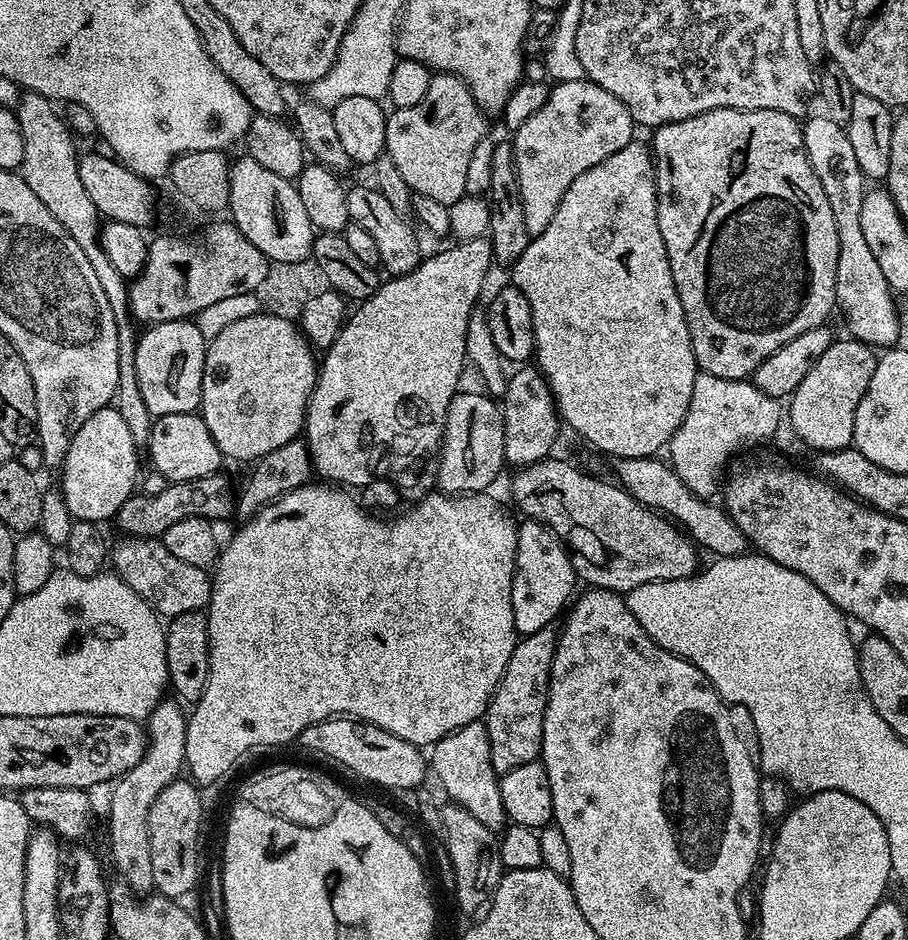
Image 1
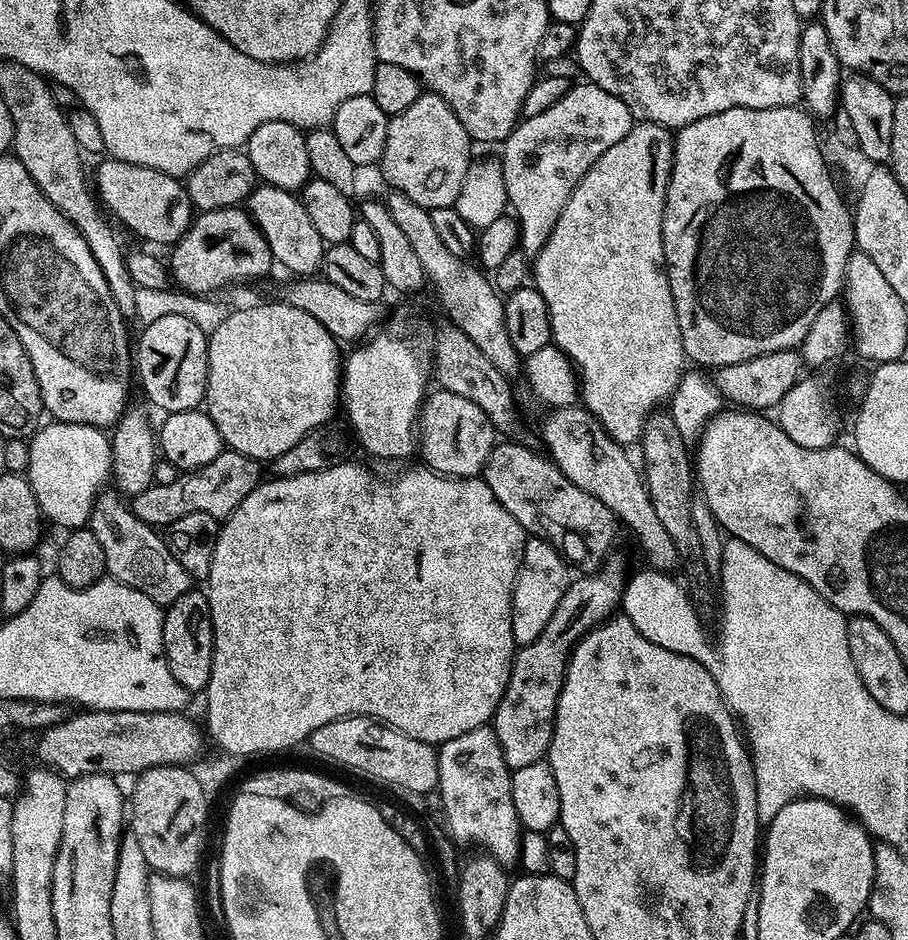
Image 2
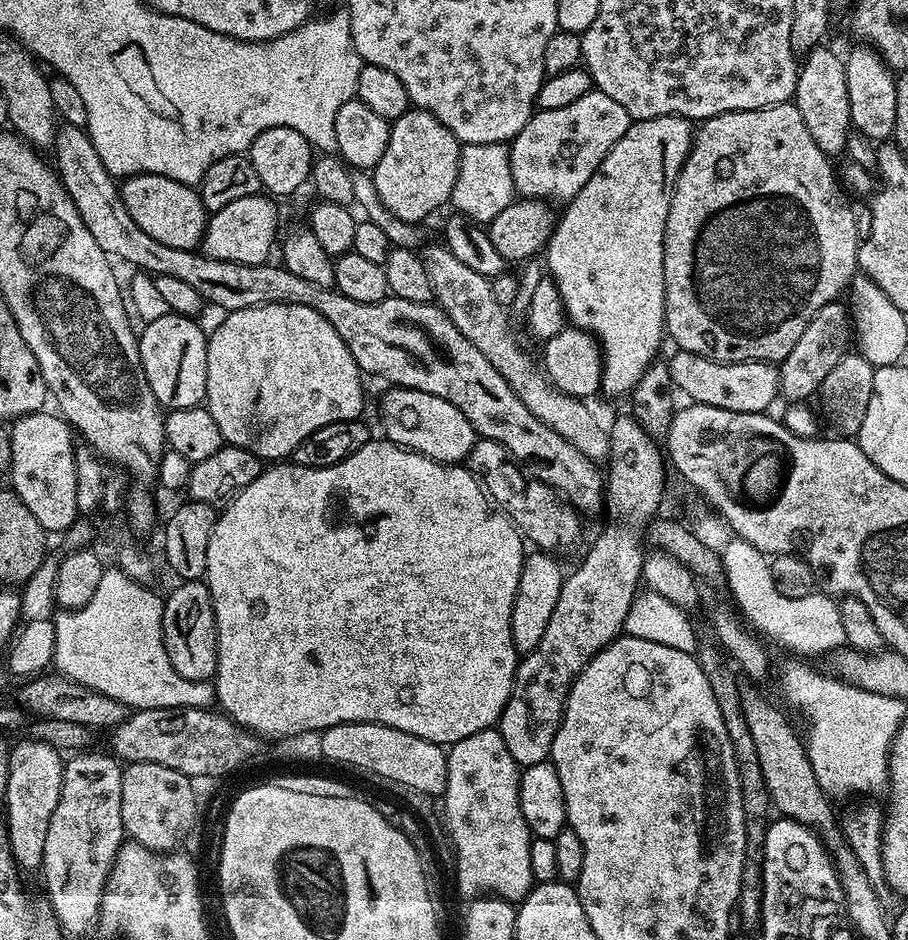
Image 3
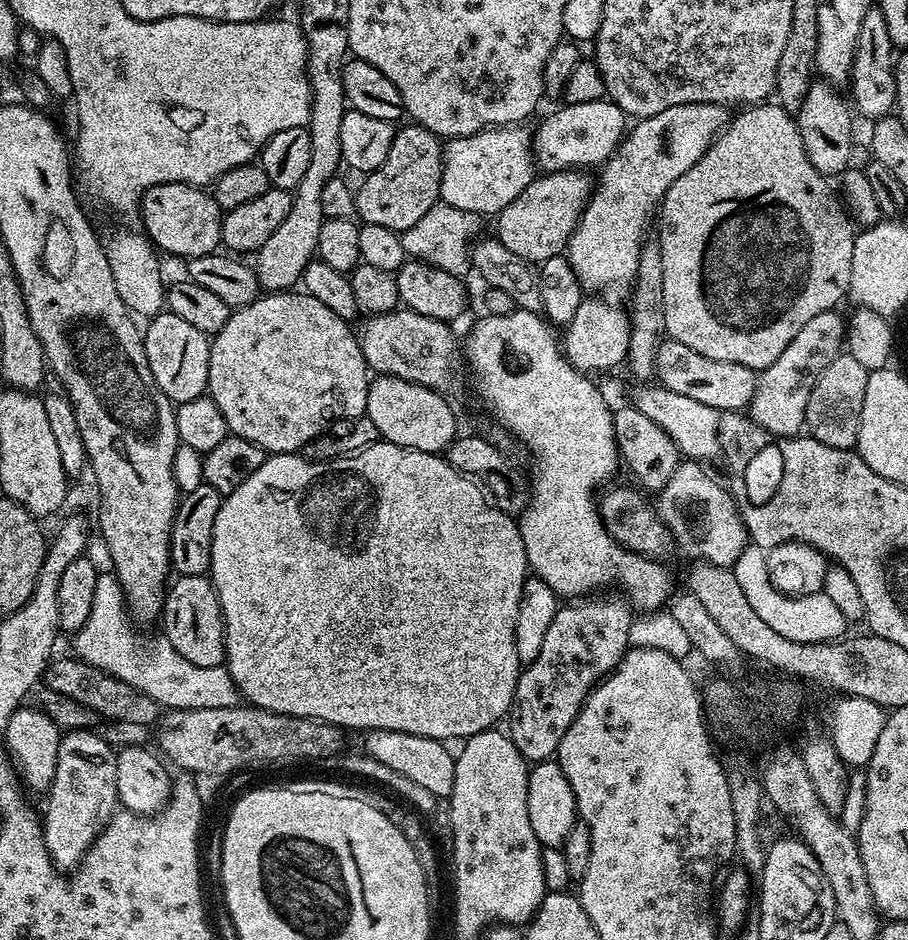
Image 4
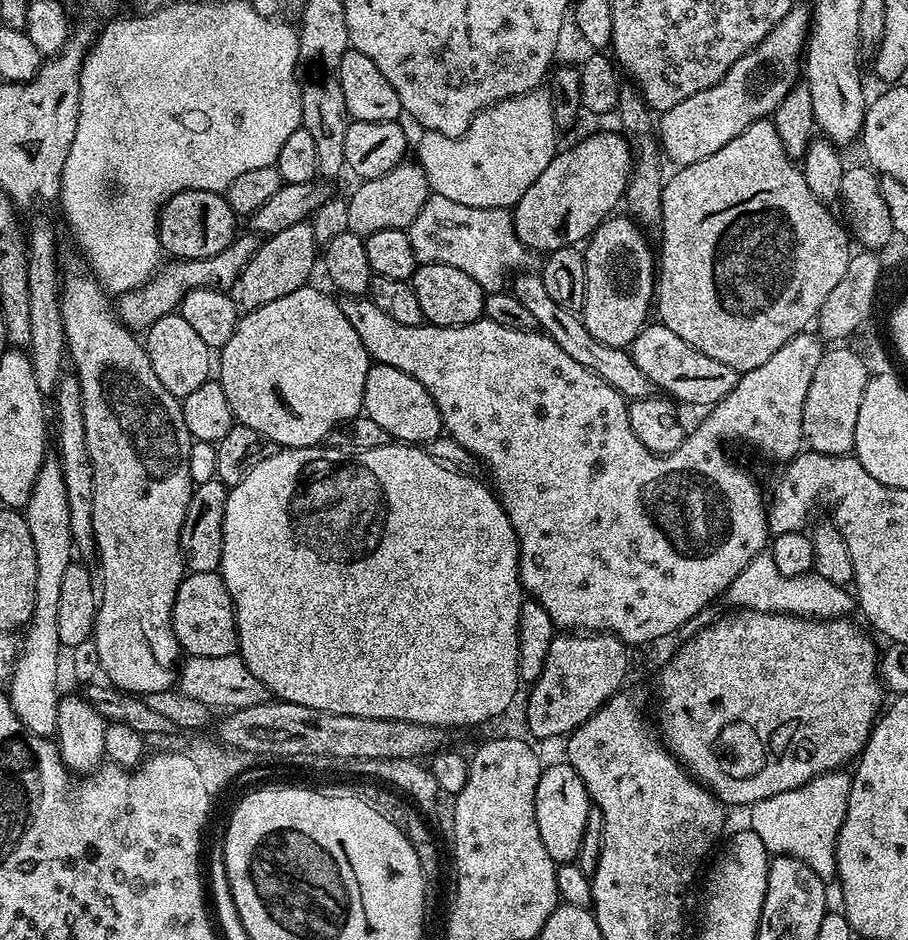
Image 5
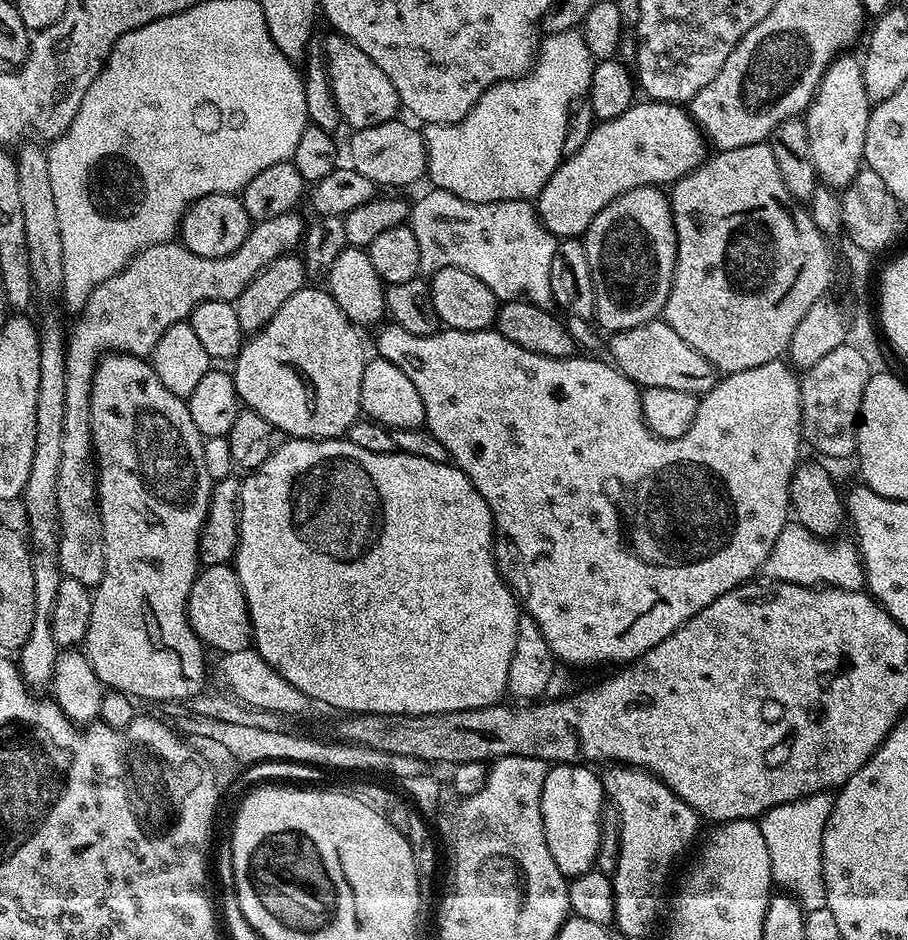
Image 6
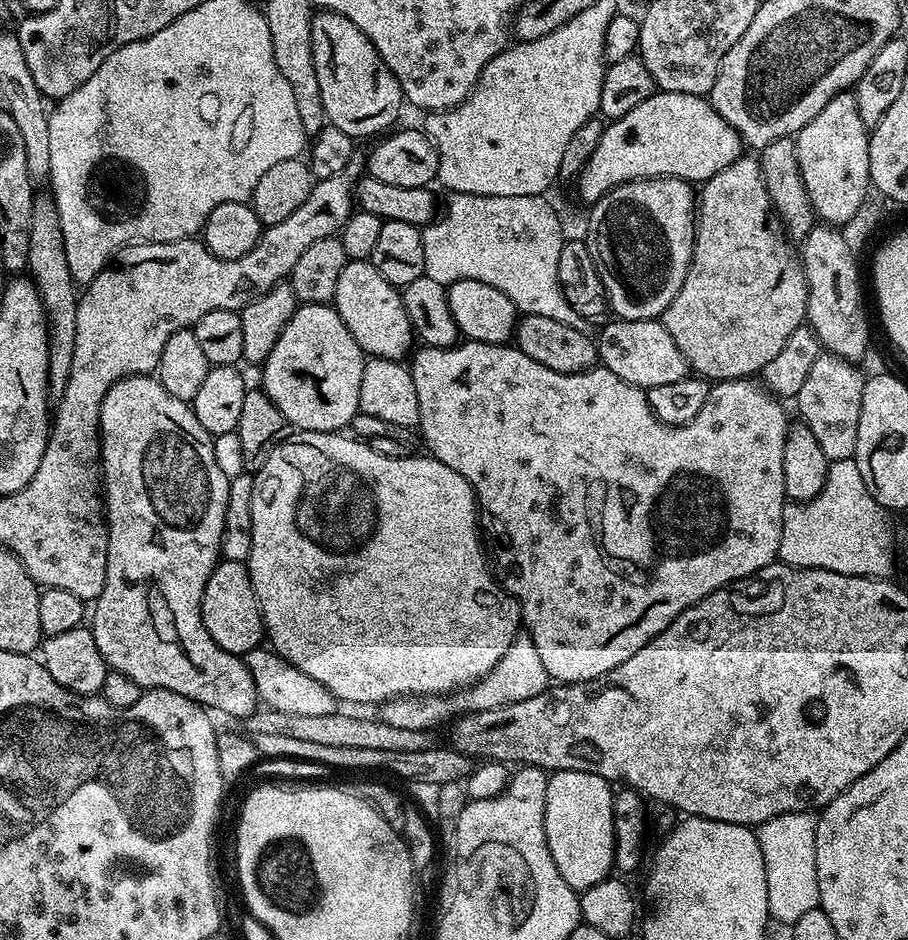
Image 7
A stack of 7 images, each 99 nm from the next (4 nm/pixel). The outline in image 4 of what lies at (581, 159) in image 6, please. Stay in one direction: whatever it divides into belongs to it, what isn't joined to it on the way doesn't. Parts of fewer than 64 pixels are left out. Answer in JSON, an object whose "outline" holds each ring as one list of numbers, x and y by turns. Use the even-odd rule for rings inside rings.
{"outline":[[570,168,537,175,530,186,495,217,495,239,500,240,506,250,518,254,518,258,533,262,561,255,568,247,573,230,580,225,580,216,592,195,594,180,587,174,587,171]]}

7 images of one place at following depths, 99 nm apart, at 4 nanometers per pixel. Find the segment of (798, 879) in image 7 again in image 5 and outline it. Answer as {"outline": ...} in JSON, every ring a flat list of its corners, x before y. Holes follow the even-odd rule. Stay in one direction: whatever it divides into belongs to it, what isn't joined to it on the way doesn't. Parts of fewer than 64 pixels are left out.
{"outline":[[837,770,835,772,824,772,820,776,814,777,810,782,806,782,802,786,798,786,794,790,786,790,782,794,774,794,765,800,759,800,758,803,751,805,748,816,750,830,754,834,758,834,758,838,762,838,762,846,766,846,766,850,773,856,789,856,790,858,798,858,806,866,810,866,810,870,814,870,814,874,818,874,821,880,828,882,836,876,836,839,842,830,842,822,846,818,846,806,850,802,850,786,852,785,851,775,847,771]]}

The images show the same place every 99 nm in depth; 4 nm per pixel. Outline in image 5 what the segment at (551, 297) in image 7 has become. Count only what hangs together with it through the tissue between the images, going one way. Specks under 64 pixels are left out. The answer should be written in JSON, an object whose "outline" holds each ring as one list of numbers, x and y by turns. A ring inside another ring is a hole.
{"outline":[[432,194,422,206,422,210,418,214,418,218,414,218,411,228,407,229,410,238,410,246,414,246,414,254,420,264,445,264,446,266,454,266,457,270,462,270,462,274,470,274,470,278,474,278,474,282,478,282,478,286,482,286,485,293,505,291,506,285,509,283,510,277,529,267,528,256,530,257,530,249,524,245,518,238,518,234,512,225,512,214,506,208,479,208,478,206,462,206,462,202,450,202,450,198,442,198,441,196]]}

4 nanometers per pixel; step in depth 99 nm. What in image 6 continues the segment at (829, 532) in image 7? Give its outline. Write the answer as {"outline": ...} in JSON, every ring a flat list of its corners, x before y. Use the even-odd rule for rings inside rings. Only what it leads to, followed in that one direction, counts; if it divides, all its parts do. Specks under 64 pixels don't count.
{"outline":[[789,522,778,534,778,542,774,542,774,550,768,555,768,560,762,569,763,575,769,581,781,580,787,584,806,584,809,586,831,586,834,588,845,588,846,590,860,590,865,587,864,565,860,562,860,551,855,543,844,541,844,538,829,542,827,539,810,534,801,524]]}

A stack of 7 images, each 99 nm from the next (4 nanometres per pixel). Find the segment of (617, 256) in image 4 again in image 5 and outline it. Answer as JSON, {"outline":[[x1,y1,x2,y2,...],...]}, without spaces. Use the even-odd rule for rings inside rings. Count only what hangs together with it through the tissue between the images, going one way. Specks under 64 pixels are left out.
{"outline":[[793,6,714,86,678,102,670,110,662,113,658,120,658,139,663,155,673,160,673,165,693,164,714,150,722,150,726,142,738,138,750,126,759,120,767,120,777,106,795,88,802,76,802,57,806,51,806,41,810,31,809,9]]}

